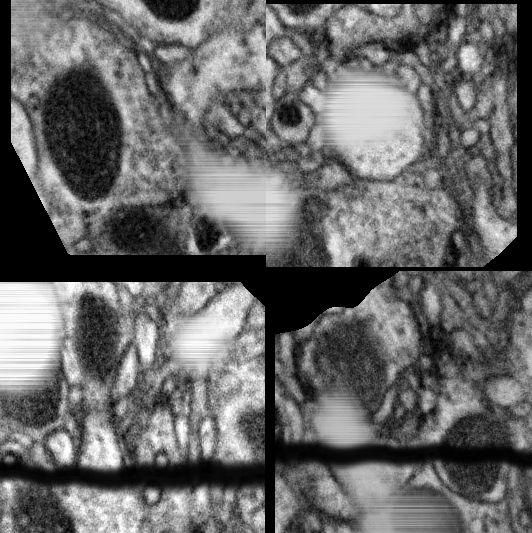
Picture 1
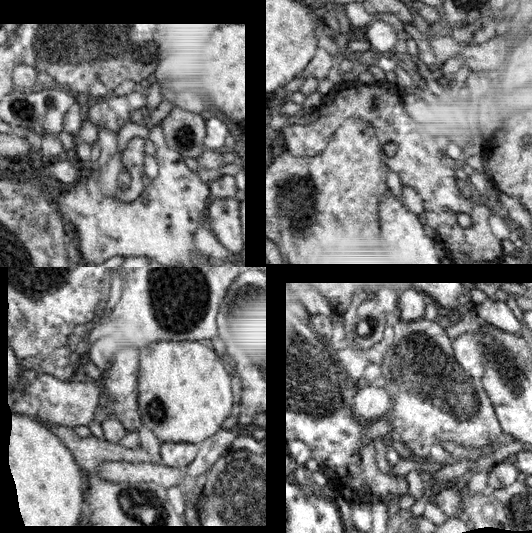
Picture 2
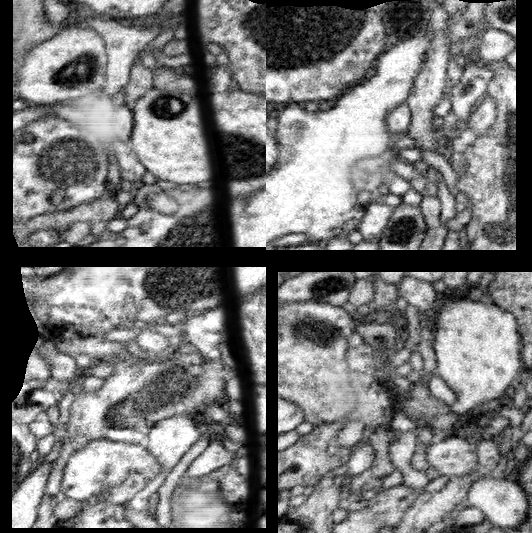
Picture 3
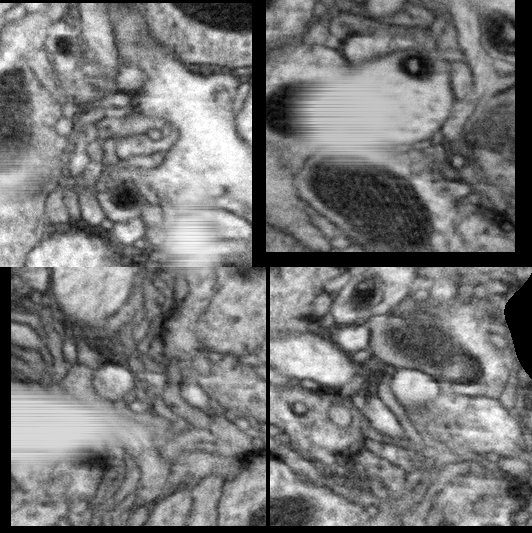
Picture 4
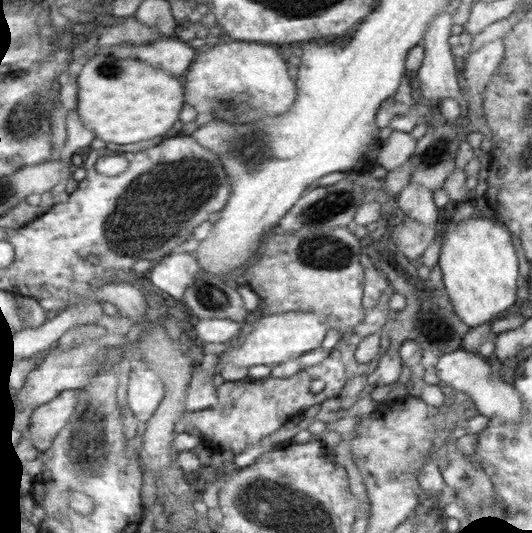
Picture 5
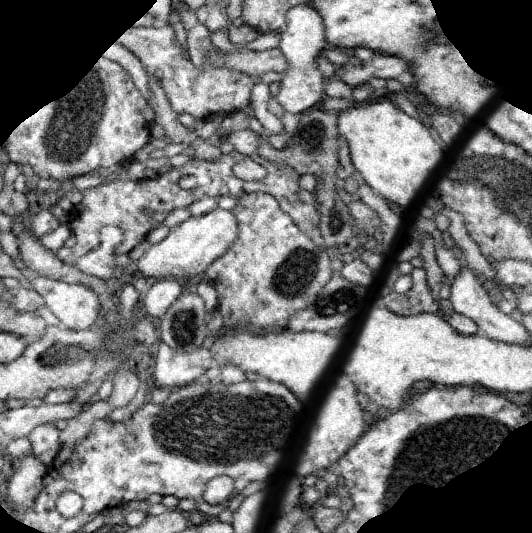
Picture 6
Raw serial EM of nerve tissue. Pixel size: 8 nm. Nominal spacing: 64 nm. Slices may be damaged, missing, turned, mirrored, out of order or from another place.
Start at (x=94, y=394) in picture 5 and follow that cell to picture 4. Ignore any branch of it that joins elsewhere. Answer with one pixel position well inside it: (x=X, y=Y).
(x=455, y=505)

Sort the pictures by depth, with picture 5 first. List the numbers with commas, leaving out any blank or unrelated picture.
5, 6, 3, 4, 2, 1

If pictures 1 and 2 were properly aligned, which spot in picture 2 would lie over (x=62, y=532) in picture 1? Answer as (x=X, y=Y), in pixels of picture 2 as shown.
(x=306, y=187)

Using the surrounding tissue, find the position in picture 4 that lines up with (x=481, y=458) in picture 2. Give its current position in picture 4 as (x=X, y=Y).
(x=519, y=374)

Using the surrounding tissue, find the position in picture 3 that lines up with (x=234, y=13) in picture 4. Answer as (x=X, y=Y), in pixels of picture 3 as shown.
(x=287, y=48)

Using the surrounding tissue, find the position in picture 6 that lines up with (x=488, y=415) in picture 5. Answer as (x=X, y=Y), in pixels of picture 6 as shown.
(x=284, y=37)

